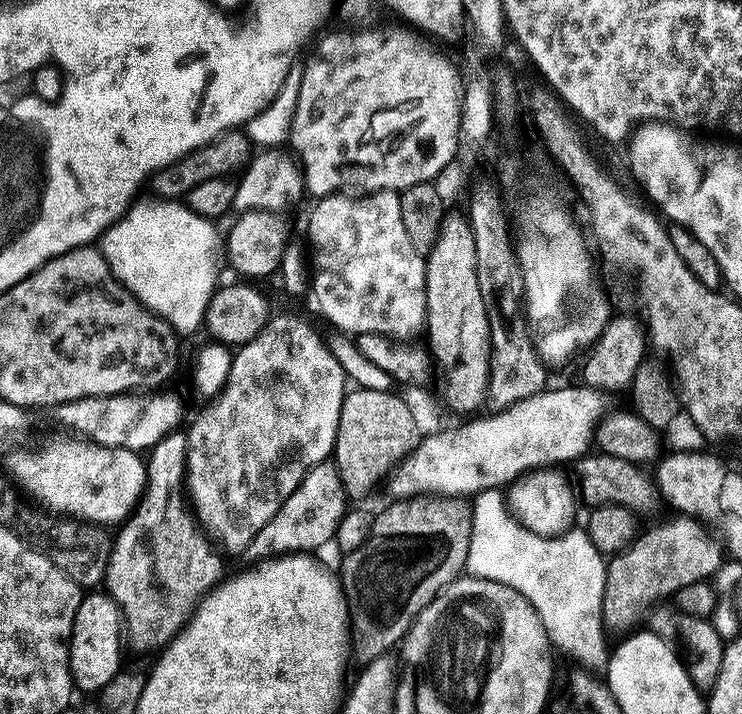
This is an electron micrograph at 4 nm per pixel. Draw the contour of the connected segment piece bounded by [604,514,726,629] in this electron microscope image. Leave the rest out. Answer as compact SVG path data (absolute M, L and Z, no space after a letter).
M687 514L673 517L673 520L664 520L645 532L643 529L624 551L615 553L607 561L604 622L609 629L624 628L634 623L651 600L675 597L686 586L712 578L724 556L726 560L721 541L716 541L699 519Z

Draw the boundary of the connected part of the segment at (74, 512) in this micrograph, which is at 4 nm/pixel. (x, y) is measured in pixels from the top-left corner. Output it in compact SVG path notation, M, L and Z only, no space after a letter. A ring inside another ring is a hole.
M64 438L57 439L44 446L42 456L35 450L32 450L32 458L17 454L9 462L7 471L18 484L25 484L33 495L30 496L45 509L69 512L69 517L103 526L123 525L127 521L124 519L135 510L140 496L142 500L145 495L148 484L145 461L128 448L108 448L102 452L101 444L100 452L92 452L92 458L82 458L88 443L83 438L66 438L64 446ZM64 448L68 454L64 454Z

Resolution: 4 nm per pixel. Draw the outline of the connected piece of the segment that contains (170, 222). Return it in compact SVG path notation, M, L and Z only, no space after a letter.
M143 198L137 199L135 203L129 207L128 211L109 226L104 235L99 237L98 247L103 252L106 262L112 268L112 273L116 275L117 280L144 305L145 308L149 308L150 311L156 313L156 315L162 317L163 320L168 321L177 333L185 334L184 332L196 332L201 331L202 325L205 323L204 315L208 310L208 303L211 302L212 296L216 293L218 287L218 281L216 281L216 275L220 272L220 264L216 261L216 255L221 255L222 252L222 236L216 233L217 226L211 219L198 215L192 208L189 208L187 203L180 200L162 200L159 198L151 198L152 200L143 200Z

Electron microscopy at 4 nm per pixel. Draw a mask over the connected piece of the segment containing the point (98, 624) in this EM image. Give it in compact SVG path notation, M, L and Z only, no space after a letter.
M92 590L81 599L68 649L72 663L72 679L79 691L81 688L84 692L99 693L111 680L121 675L120 663L124 660L124 652L120 649L120 632L122 636L125 628L124 613L111 596L100 590Z

